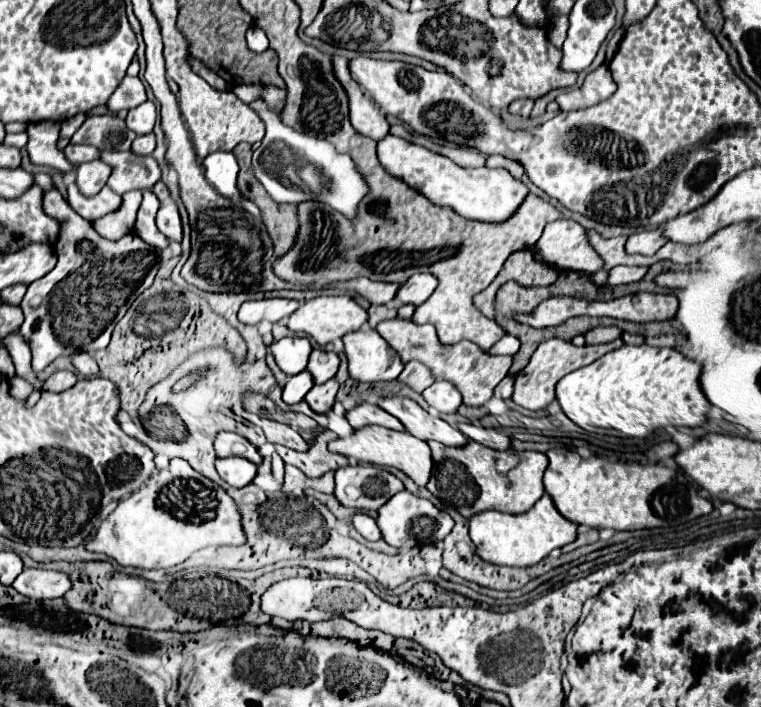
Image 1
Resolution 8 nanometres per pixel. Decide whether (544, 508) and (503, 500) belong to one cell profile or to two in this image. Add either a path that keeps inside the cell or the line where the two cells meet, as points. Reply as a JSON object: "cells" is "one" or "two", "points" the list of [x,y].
{"cells":"two","points":[[468,519],[474,516],[474,514],[486,510],[520,515],[522,512],[530,510],[545,493]]}

